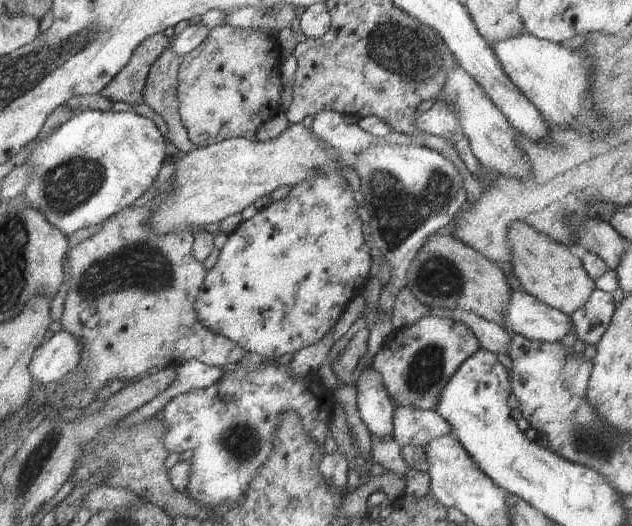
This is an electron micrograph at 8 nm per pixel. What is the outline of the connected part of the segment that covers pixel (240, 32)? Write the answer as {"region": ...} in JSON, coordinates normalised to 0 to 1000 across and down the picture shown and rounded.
{"region":[[[353,48],[332,55],[328,76],[321,78],[321,84],[315,86],[305,99],[294,103],[288,110],[288,125],[283,143],[282,184],[285,190],[285,213],[288,221],[290,236],[294,238],[299,259],[312,278],[328,278],[340,270],[350,270],[356,264],[372,262],[372,259],[384,259],[407,268],[407,247],[413,243],[413,236],[419,236],[422,228],[435,224],[441,213],[451,213],[448,198],[445,198],[445,186],[448,186],[449,156],[446,150],[446,118],[448,106],[445,105],[445,84],[435,68],[419,68],[413,59],[407,55],[383,55],[370,51],[369,48]]]}

